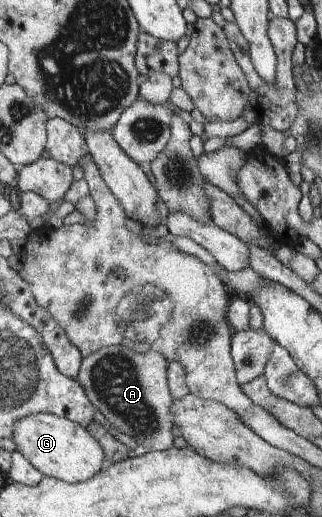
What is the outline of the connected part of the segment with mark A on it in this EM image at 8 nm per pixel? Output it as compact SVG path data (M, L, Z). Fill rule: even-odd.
M112 345L82 359L78 382L86 390L95 409L116 429L135 437L138 445L151 450L173 447L173 395L169 388L169 362L161 352L136 351L132 347Z

